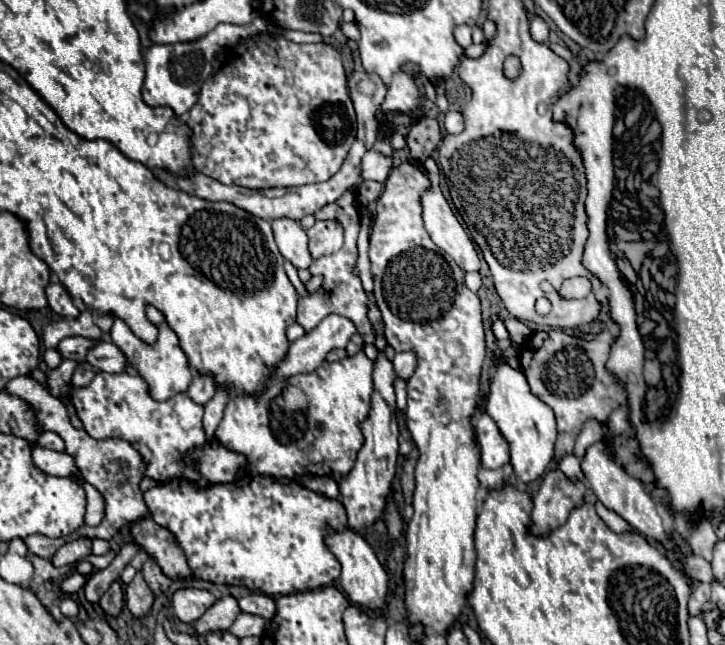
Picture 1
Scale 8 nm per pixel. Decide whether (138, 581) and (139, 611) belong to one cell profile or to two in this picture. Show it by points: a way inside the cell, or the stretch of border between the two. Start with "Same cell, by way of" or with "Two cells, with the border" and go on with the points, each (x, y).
Same cell, by way of (132, 596)

